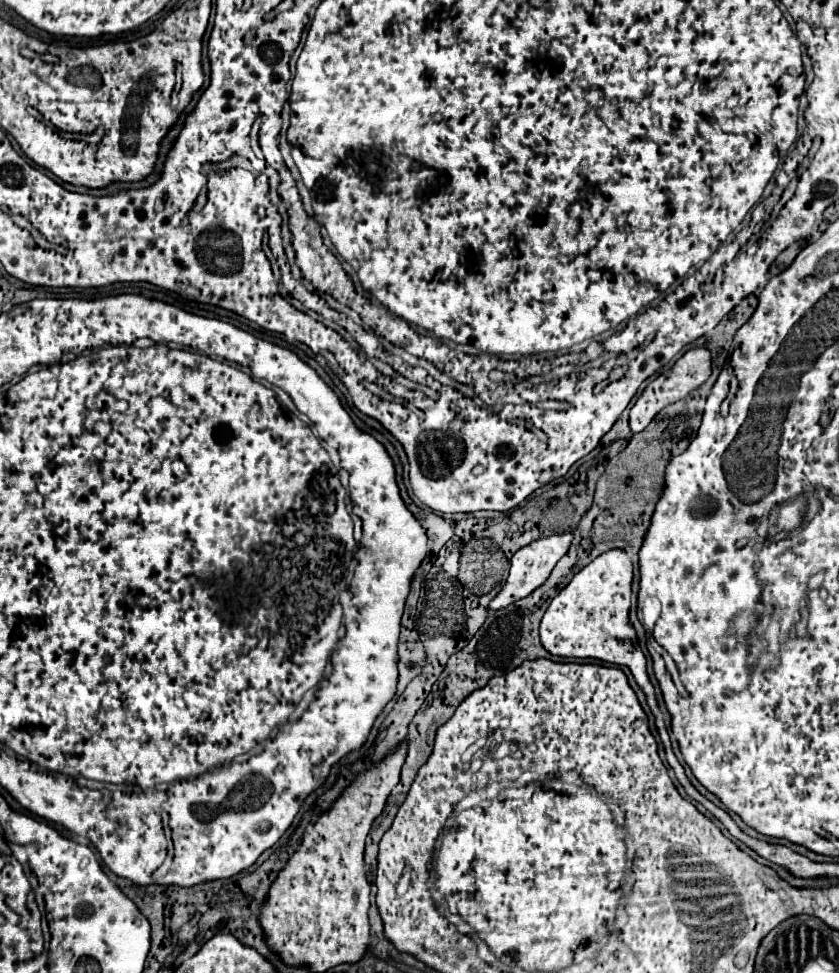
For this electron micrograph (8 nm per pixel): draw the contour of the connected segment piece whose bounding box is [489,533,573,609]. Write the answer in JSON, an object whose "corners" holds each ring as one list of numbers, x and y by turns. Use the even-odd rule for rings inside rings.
{"corners":[[561,533,561,535,551,535,551,537,545,537,545,539,537,539,529,545,525,545,523,549,519,549,511,559,511,571,509,571,509,577,505,581,505,587,489,603,489,609,507,607,509,603,519,601,519,599,527,597,529,593,533,593,537,587,541,587,547,581,553,567,557,565,557,561,567,553,567,549,571,545,571,539,573,539,573,533]]}

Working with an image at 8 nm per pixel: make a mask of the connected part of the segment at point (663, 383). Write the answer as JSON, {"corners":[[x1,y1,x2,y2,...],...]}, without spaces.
{"corners":[[703,347,689,349,689,351,673,365,673,369,671,369,669,373,659,375,659,377,657,377,653,383,649,383,649,385,645,387,645,391,639,395,639,399,635,401,635,405,633,405,633,409,631,409,631,413,629,413,631,431,633,431,633,433,643,431,659,411,663,411,667,405,673,405,675,401,687,397,691,391,695,391,699,385,703,385,703,383,709,379,709,375,711,375,711,353,709,353,707,349,703,349]]}

